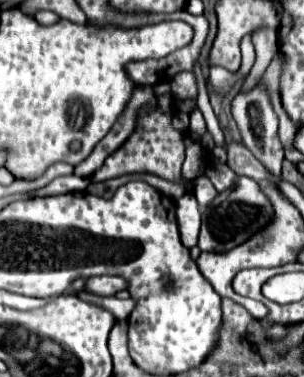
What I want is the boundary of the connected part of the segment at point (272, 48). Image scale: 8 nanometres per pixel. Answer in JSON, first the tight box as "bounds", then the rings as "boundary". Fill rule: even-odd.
{"bounds":[243,29,277,89],"boundary":[[[263,29],[263,31],[255,31],[253,33],[253,45],[257,51],[257,61],[253,65],[253,69],[249,71],[243,89],[251,87],[251,83],[257,83],[257,79],[265,73],[267,65],[271,63],[275,51],[277,51],[277,39],[275,39],[275,31],[273,29]]]}

